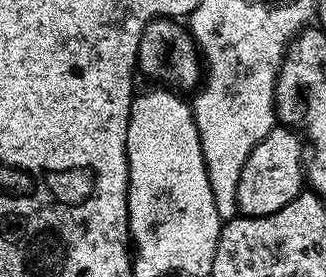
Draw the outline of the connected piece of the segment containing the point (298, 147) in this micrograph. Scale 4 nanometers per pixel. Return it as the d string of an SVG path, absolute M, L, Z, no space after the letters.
M276 127L253 147L253 151L249 151L249 159L245 159L245 167L241 167L241 179L237 179L237 207L245 217L273 215L304 189L304 142L294 128Z

